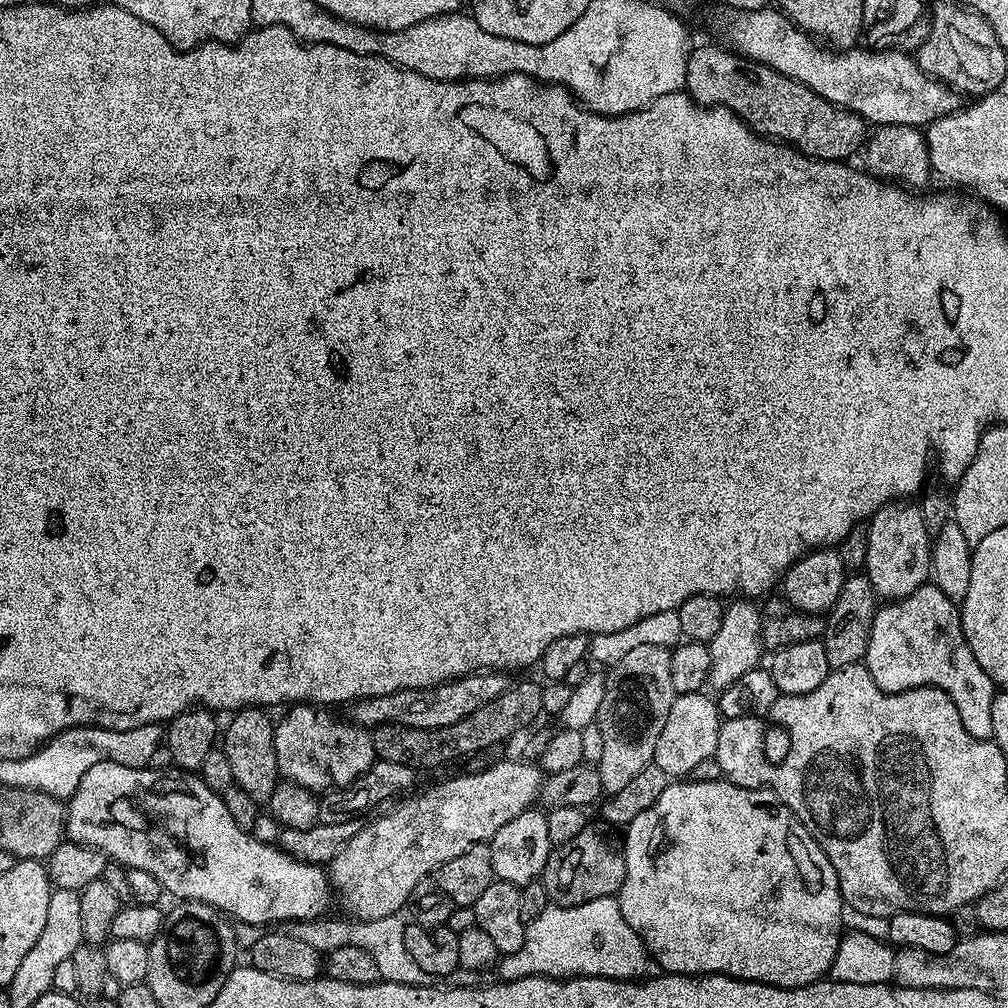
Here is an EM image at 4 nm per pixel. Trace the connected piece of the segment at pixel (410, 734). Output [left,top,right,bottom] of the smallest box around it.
[371,680,542,770]

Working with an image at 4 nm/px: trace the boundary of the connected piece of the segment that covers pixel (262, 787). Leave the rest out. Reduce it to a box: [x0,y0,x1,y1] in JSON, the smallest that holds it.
[222,706,281,802]

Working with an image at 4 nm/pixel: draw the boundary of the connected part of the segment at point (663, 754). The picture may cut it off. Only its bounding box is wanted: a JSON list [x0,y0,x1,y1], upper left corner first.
[653,690,722,778]

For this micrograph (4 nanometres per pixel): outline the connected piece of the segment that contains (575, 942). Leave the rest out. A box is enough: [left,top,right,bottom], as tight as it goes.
[498,896,662,982]

